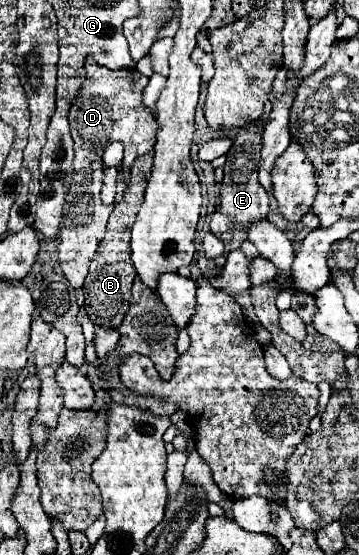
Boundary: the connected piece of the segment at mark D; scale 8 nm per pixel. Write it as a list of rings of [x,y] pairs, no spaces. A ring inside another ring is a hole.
[[[87,57],[85,71],[87,71],[87,79],[83,83],[83,89],[75,97],[69,111],[71,135],[75,141],[73,179],[71,179],[71,187],[67,189],[65,207],[63,207],[65,211],[63,225],[59,227],[59,237],[56,241],[61,269],[67,281],[75,289],[83,285],[89,263],[106,231],[107,219],[116,203],[123,198],[126,179],[130,177],[130,167],[136,158],[148,154],[154,148],[155,129],[157,129],[155,115],[141,103],[141,93],[149,81],[145,75],[141,75],[135,69],[111,71],[107,67],[97,65],[93,57]],[[113,141],[123,143],[125,152],[122,168],[119,169],[115,201],[111,205],[105,205],[99,195],[103,187],[103,171],[105,171],[103,151]]]

